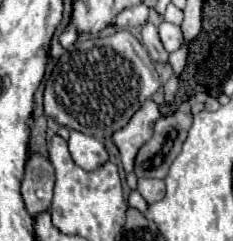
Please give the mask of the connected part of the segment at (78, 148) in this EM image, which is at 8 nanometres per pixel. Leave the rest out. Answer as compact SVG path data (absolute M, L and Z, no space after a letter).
M71 130L67 144L69 144L69 152L71 152L73 162L85 170L95 170L97 166L101 166L109 158L105 146L99 140L95 140L93 136L81 134L77 130Z

